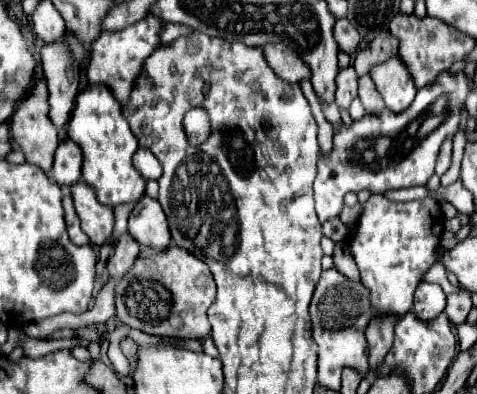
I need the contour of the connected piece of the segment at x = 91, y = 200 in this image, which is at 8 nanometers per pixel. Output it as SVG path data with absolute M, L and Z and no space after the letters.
M84 181L74 183L70 189L72 189L76 213L82 221L84 233L90 237L90 243L96 247L102 247L106 243L116 243L116 239L112 237L114 209L96 203L96 193Z

